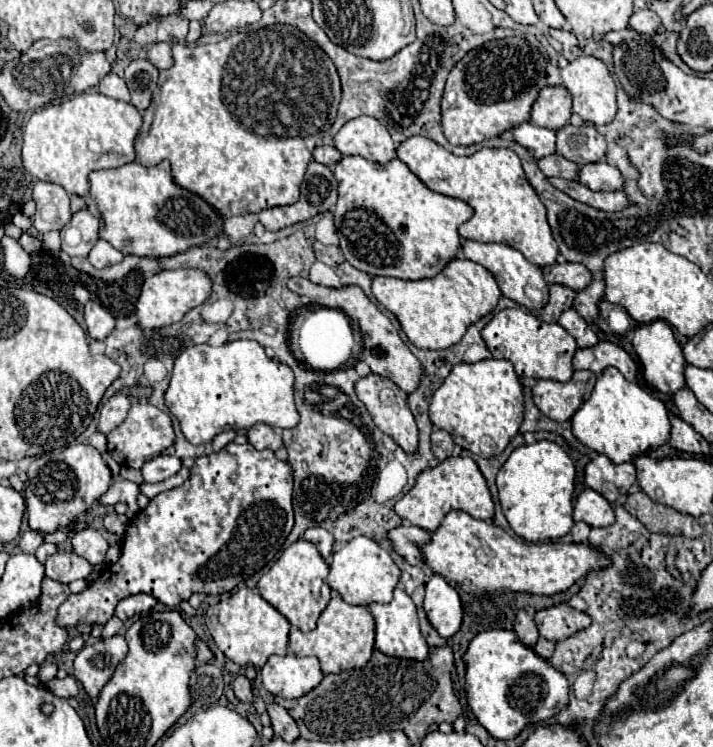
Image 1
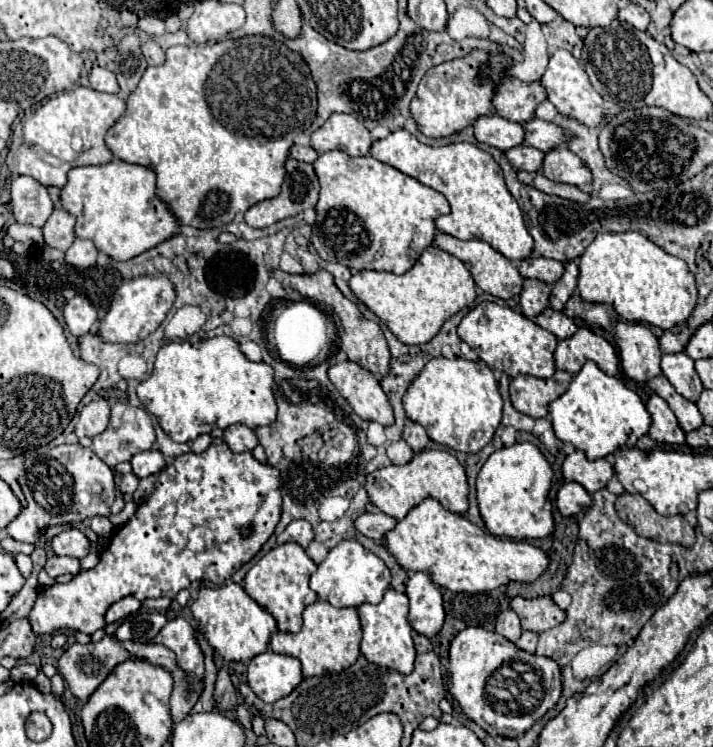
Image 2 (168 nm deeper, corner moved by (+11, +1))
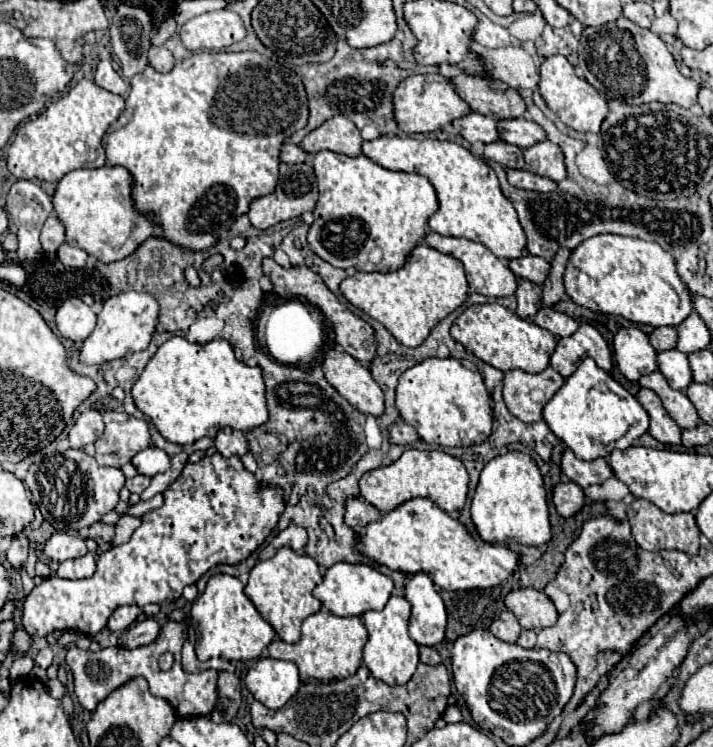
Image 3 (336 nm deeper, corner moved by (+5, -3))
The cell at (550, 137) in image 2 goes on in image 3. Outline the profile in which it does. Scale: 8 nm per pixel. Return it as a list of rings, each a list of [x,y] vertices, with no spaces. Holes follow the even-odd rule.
[[[514,118],[514,120],[500,120],[498,130],[502,132],[504,142],[520,146],[520,148],[530,148],[536,146],[538,142],[546,140],[546,132],[540,124],[530,122],[526,118]]]

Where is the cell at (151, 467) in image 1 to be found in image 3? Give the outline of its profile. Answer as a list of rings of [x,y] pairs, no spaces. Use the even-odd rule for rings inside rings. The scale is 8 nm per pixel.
[[[150,446],[142,452],[138,452],[132,460],[134,468],[138,470],[138,474],[144,474],[144,476],[156,476],[156,474],[162,474],[170,468],[170,458],[164,450],[156,448],[156,446]]]

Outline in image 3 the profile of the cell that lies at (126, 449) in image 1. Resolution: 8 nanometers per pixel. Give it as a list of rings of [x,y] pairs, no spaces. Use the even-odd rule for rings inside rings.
[[[104,412],[104,434],[94,442],[96,460],[104,466],[116,466],[130,462],[140,450],[152,444],[150,428],[144,418],[134,418],[126,412]]]

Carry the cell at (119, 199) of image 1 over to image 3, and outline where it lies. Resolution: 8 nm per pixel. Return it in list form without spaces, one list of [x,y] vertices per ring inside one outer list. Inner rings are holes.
[[[122,166],[72,170],[56,186],[54,210],[66,226],[66,242],[84,248],[100,262],[116,262],[134,254],[160,228],[152,214],[140,212],[132,198],[134,178]]]

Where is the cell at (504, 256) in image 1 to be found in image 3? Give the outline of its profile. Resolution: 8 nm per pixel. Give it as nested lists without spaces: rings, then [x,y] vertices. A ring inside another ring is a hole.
[[[428,232],[424,242],[428,246],[436,248],[438,252],[444,252],[444,254],[450,254],[450,256],[458,258],[464,264],[464,270],[466,270],[466,276],[468,276],[468,284],[470,284],[470,292],[478,292],[482,296],[494,296],[494,298],[506,298],[506,296],[512,296],[516,292],[518,278],[514,276],[510,266],[504,260],[496,258],[484,244],[470,242],[466,238],[442,236],[442,234],[436,234],[436,232]]]

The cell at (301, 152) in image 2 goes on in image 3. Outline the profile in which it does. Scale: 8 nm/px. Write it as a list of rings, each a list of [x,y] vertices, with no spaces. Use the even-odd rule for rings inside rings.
[[[286,142],[282,146],[282,152],[280,152],[280,160],[282,162],[288,162],[288,164],[302,164],[306,162],[308,154],[302,150],[302,146],[296,146],[292,142]]]

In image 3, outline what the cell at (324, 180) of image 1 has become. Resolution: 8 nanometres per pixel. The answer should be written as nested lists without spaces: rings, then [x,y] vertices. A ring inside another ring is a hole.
[[[306,162],[304,164],[280,164],[280,180],[278,180],[276,190],[268,196],[254,200],[250,206],[248,218],[254,228],[266,230],[266,228],[276,226],[278,222],[298,218],[308,210],[312,212],[316,208],[316,202],[318,202],[318,186],[316,186],[316,176],[314,176],[312,166]]]

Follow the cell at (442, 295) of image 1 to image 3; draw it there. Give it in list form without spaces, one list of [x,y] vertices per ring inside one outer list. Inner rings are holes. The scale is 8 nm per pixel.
[[[420,242],[410,252],[404,268],[388,274],[356,272],[340,284],[340,290],[350,304],[378,320],[400,344],[412,348],[420,346],[430,330],[468,298],[468,282],[462,262],[430,248],[426,242]]]

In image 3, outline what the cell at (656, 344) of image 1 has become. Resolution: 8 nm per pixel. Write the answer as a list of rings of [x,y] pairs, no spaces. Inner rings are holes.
[[[638,326],[620,328],[612,344],[616,354],[616,364],[628,380],[636,382],[642,376],[658,370],[658,362],[656,362],[658,352],[650,344],[648,334],[644,334]]]

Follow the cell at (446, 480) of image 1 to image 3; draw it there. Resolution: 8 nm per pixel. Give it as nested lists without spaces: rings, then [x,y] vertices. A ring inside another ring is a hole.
[[[410,448],[396,462],[392,462],[390,466],[382,466],[382,468],[366,472],[360,478],[360,492],[362,492],[366,502],[376,506],[384,514],[392,512],[400,504],[404,504],[412,498],[418,498],[418,496],[430,498],[444,512],[454,514],[454,512],[460,512],[466,504],[468,472],[466,472],[464,464],[458,458],[454,458],[454,456],[450,456],[442,450],[424,452],[424,450]]]

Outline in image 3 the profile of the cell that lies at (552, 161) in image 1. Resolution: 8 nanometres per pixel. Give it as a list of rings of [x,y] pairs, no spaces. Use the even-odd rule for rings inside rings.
[[[506,142],[488,144],[484,156],[500,162],[504,168],[524,168],[524,150]]]

